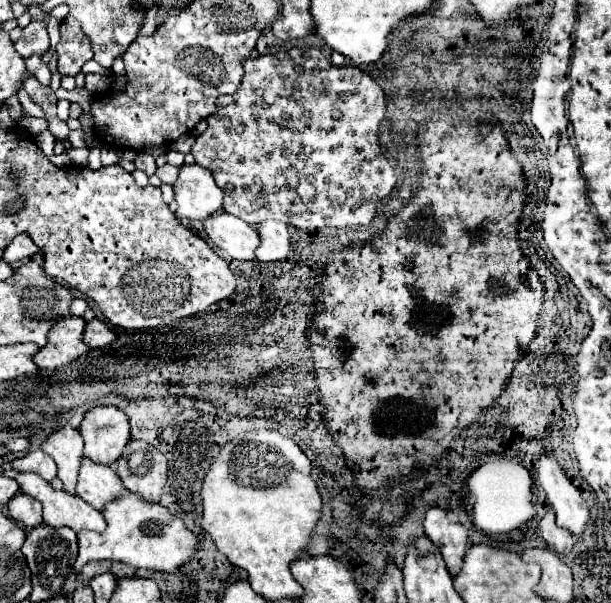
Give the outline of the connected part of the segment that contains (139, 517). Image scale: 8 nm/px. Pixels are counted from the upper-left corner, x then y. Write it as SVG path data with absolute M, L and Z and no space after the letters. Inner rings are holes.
M127 493L101 509L107 529L103 533L95 531L79 531L77 533L78 557L75 561L75 572L80 573L81 567L91 559L115 559L129 563L131 567L145 567L153 571L177 571L191 555L197 551L197 535L193 535L185 523L173 517L159 503L151 503L141 495Z

